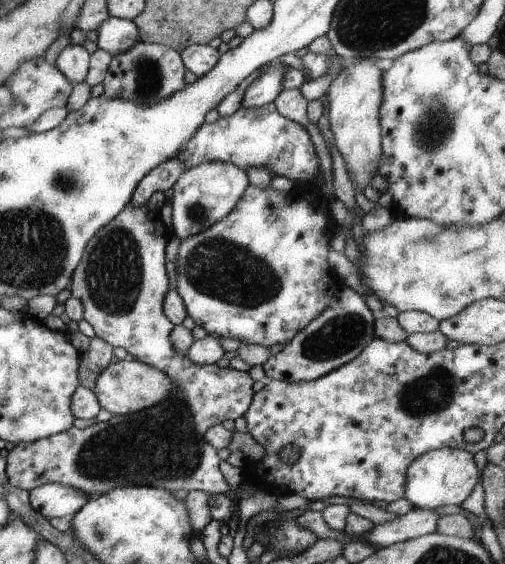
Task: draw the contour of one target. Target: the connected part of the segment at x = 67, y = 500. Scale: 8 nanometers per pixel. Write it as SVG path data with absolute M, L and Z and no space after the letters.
M45 483L28 492L30 507L46 519L54 516L69 518L89 499L83 491L59 483Z

